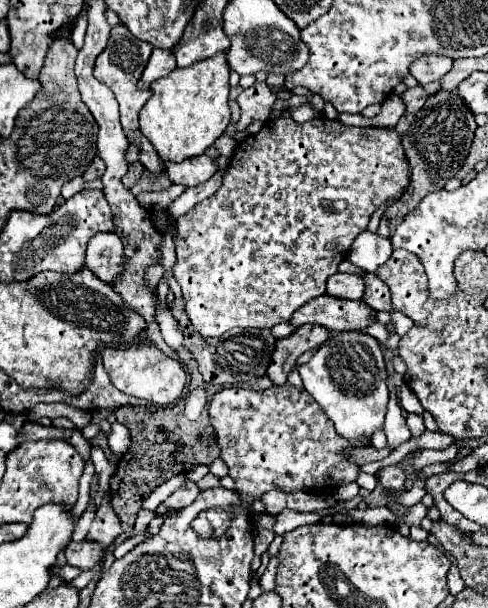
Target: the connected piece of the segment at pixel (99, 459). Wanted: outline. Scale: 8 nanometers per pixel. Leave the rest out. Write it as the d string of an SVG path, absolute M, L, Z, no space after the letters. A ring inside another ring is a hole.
M92 445L92 461L94 461L96 473L100 475L100 489L98 489L98 495L96 495L96 505L100 505L102 493L108 491L108 483L110 483L112 475L114 475L114 467L106 461L104 449L100 445Z

